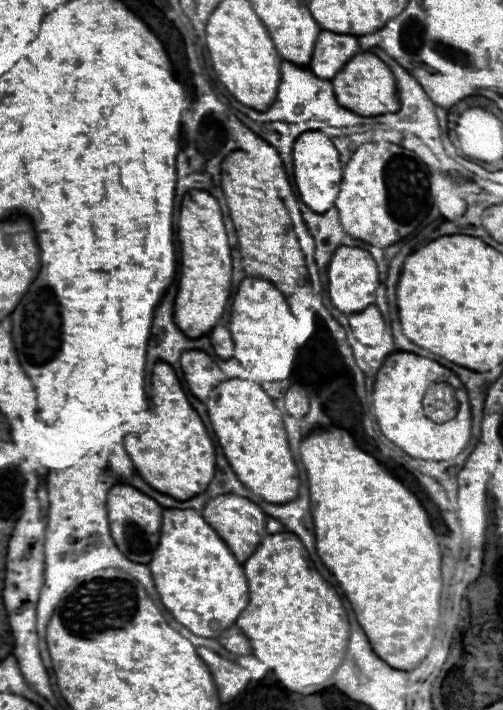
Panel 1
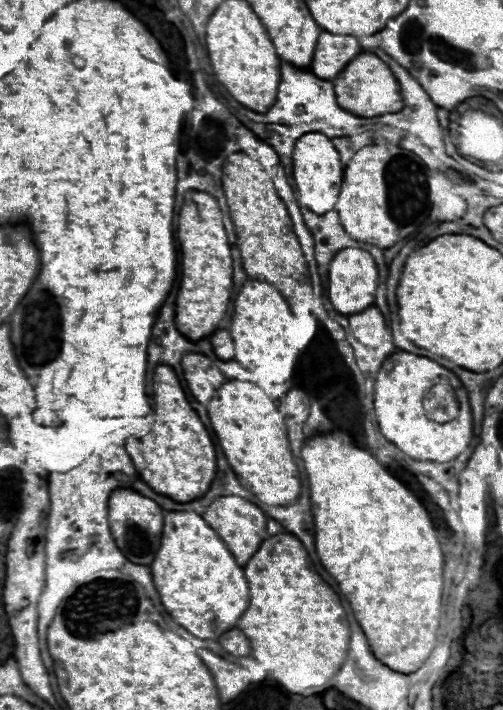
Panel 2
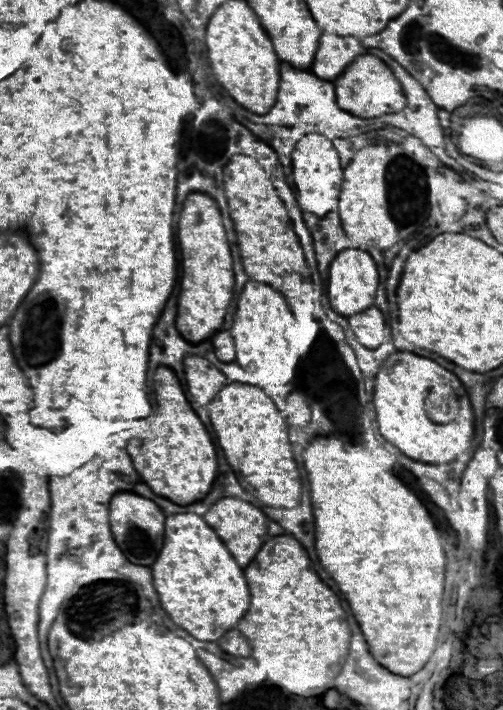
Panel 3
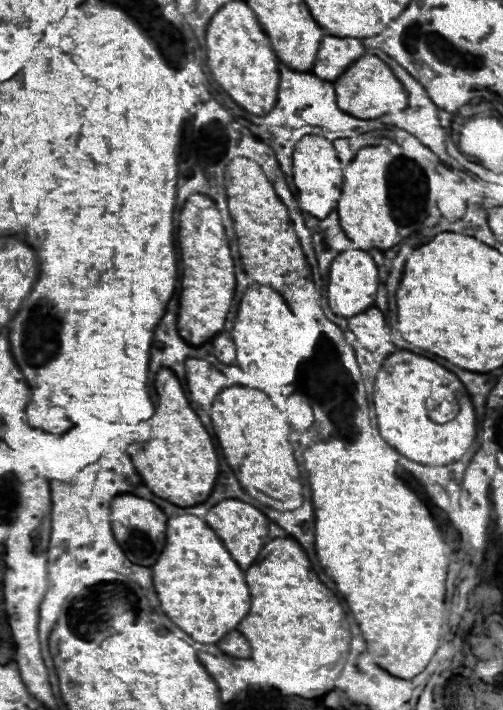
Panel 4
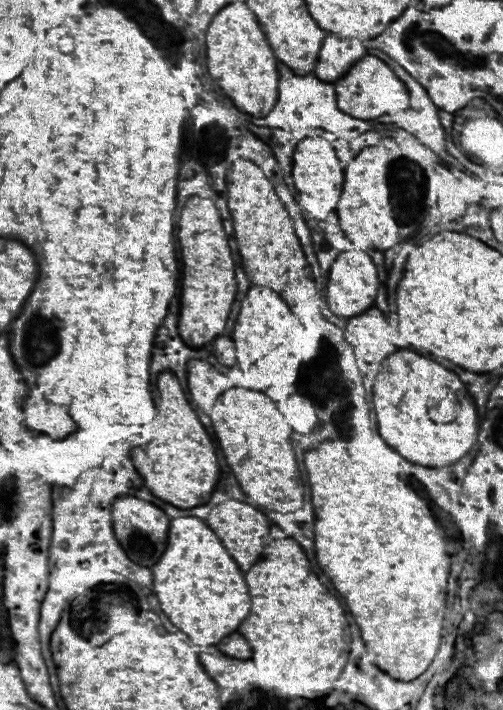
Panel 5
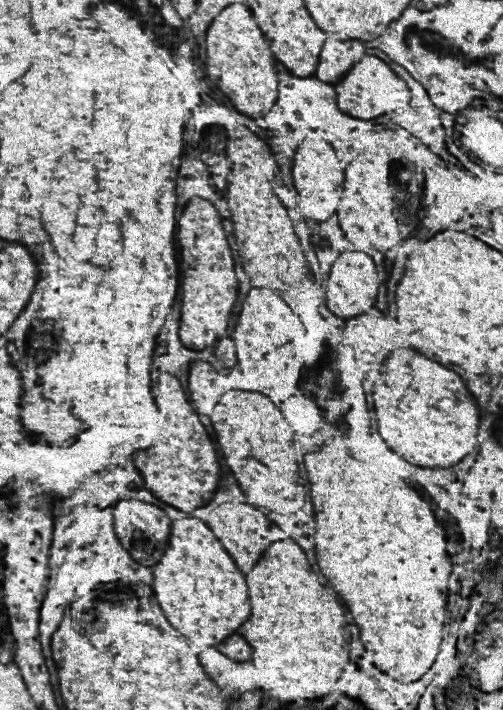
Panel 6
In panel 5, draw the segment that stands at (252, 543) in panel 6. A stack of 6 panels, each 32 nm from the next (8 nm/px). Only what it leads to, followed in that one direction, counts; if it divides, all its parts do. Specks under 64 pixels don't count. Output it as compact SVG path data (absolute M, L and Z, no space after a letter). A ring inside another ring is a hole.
M226 500L218 506L214 506L210 510L210 514L204 518L206 524L220 536L220 540L224 542L224 546L228 548L228 552L232 554L232 558L238 562L238 566L246 572L248 568L252 568L252 564L256 562L256 558L260 556L260 552L266 548L268 544L268 530L270 530L270 520L264 512L256 510L254 506L240 502L240 500Z

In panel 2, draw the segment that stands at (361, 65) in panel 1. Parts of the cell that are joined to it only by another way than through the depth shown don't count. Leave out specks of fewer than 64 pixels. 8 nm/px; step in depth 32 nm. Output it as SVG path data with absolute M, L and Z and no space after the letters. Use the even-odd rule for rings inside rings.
M374 54L356 56L356 60L352 60L352 64L348 64L348 68L344 68L344 72L340 72L340 76L336 76L332 84L334 84L338 106L356 116L374 118L382 114L400 112L404 108L398 80L394 78L392 70Z

